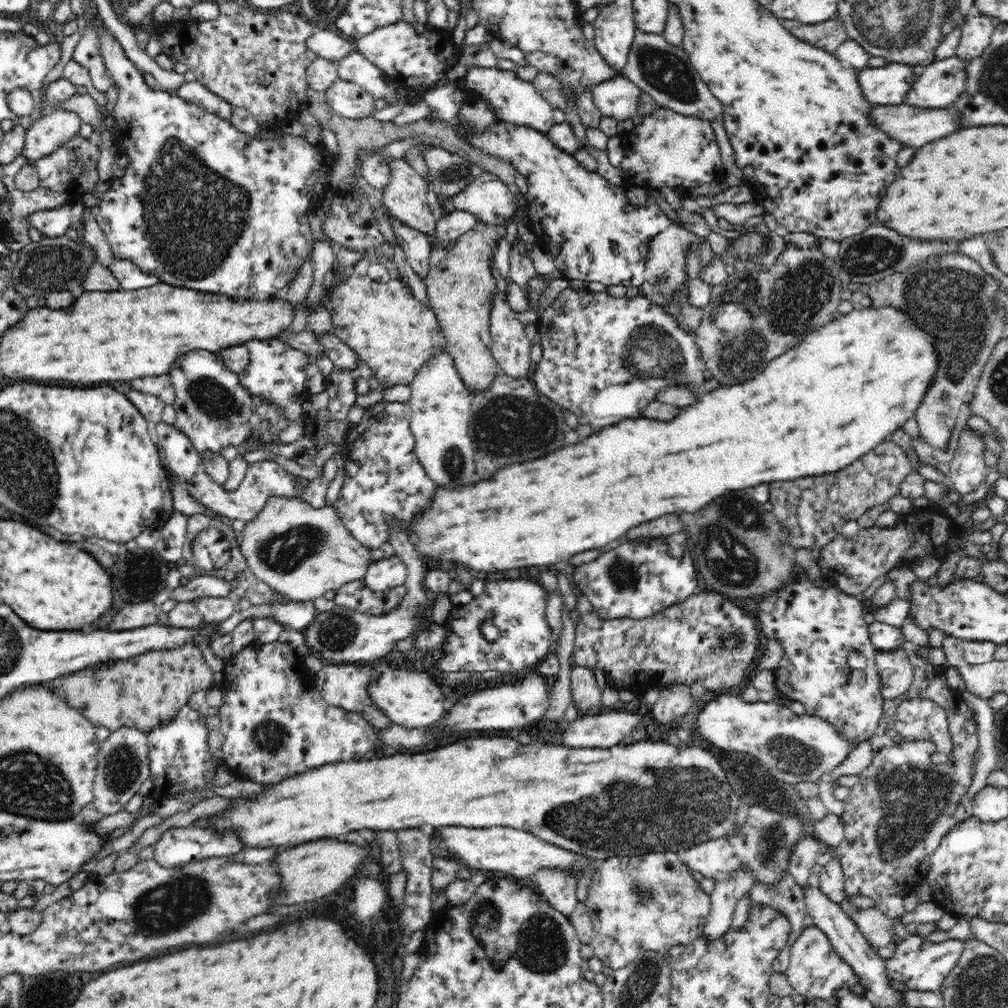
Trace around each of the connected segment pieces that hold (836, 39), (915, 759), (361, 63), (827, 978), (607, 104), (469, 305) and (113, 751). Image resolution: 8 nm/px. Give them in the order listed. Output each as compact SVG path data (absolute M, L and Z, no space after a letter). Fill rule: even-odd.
M784 19L782 24L800 40L832 54L840 44L848 39L845 25L834 19L828 19L813 25L805 25L796 20Z
M915 652L909 655L914 667L914 678L910 690L894 700L886 700L880 717L881 724L871 734L874 758L870 766L860 774L859 782L851 788L851 794L844 800L845 808L841 819L845 829L845 838L838 848L831 849L840 863L844 874L845 893L848 896L862 895L870 897L883 913L891 919L898 919L906 912L904 900L925 879L932 854L940 846L948 830L953 828L954 812L959 800L970 786L970 765L974 750L979 748L975 722L970 707L946 683L944 667L936 667L928 660L919 658ZM912 698L924 698L935 702L945 710L952 748L948 760L942 764L932 764L931 757L936 752L935 745L927 740L904 742L893 727L893 718L901 702Z
M354 50L342 60L334 62L339 78L364 87L374 98L385 98L391 102L397 99L397 87L388 80L385 74L363 54Z
M815 926L804 927L800 936L791 944L788 969L784 972L796 993L808 1001L818 998L826 1000L832 996L832 991L839 986L851 987L857 984L857 978L852 969L836 955L827 936Z
M616 76L610 80L598 83L594 89L594 103L605 114L617 121L628 120L638 116L641 90L630 79Z
M479 221L470 232L457 238L446 259L439 266L432 266L423 281L427 286L427 303L439 320L447 343L445 352L452 357L456 373L472 395L491 390L494 378L502 374L489 348L491 296L497 294L489 268L491 252L500 235L506 235L506 227Z
M123 726L110 731L109 736L99 746L98 766L94 782L94 801L102 815L124 810L124 805L140 790L142 782L148 780L149 762L147 757L147 736L144 731Z

